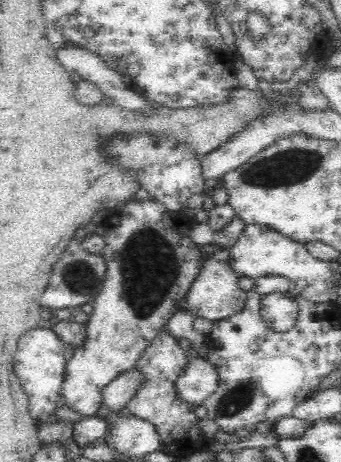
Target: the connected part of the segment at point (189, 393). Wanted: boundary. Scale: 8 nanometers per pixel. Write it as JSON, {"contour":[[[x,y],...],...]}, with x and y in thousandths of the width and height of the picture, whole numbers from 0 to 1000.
{"contour":[[[557,775],[537,807],[516,820],[519,864],[557,877],[595,877],[613,855],[633,848],[639,838],[639,803],[598,775]]]}

